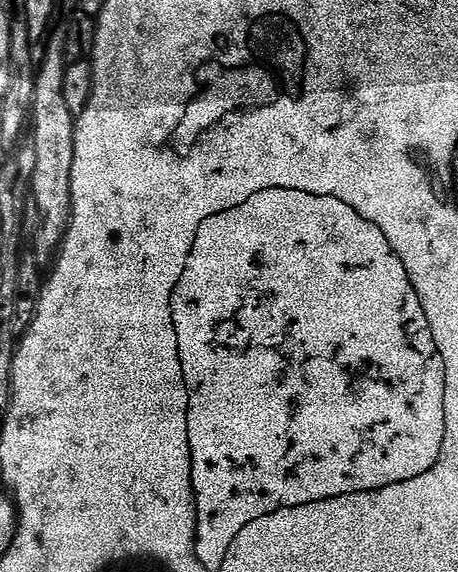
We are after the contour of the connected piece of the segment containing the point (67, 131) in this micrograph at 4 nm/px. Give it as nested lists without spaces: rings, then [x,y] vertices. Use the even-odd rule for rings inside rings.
[[[52,35],[46,43],[45,54],[41,56],[35,74],[33,108],[31,109],[31,133],[30,141],[34,146],[36,157],[35,170],[30,182],[30,191],[36,197],[39,209],[38,227],[29,238],[29,244],[33,250],[34,260],[41,266],[48,267],[56,257],[63,238],[67,233],[68,221],[71,219],[72,206],[72,168],[73,168],[73,144],[75,143],[75,115],[66,107],[64,78],[67,71],[66,54],[64,52],[64,40],[62,35]]]

